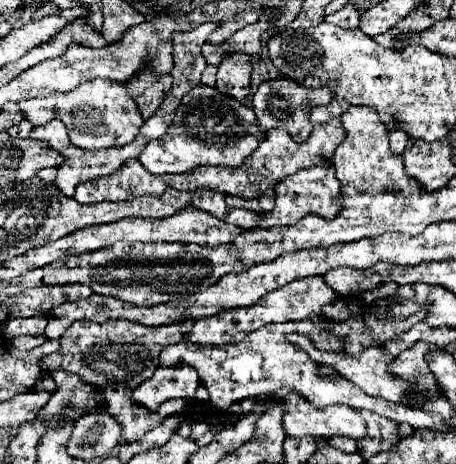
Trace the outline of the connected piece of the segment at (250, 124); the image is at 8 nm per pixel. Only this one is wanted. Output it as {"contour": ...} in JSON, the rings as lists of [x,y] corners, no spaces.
{"contour":[[[193,87],[181,101],[169,131],[159,139],[151,141],[139,161],[149,173],[191,173],[201,165],[231,165],[239,167],[259,143],[265,139],[265,131],[259,129],[257,117],[251,107],[237,99],[219,93],[215,87]]]}

